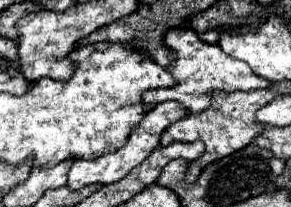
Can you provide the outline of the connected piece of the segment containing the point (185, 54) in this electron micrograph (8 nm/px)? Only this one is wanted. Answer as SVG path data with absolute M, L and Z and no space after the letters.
M174 28L166 34L164 42L166 42L168 50L172 50L172 54L176 54L176 60L168 66L168 70L174 76L174 80L178 80L178 82L172 88L146 92L146 96L144 96L146 104L176 100L176 102L184 104L190 112L204 112L206 108L210 108L214 90L234 92L234 90L256 90L256 88L272 86L272 82L262 80L260 76L254 76L250 66L230 58L216 44L206 44L204 40L198 40L198 34L192 28Z

